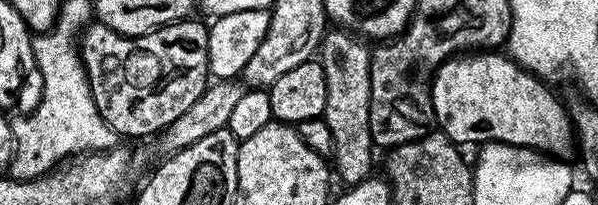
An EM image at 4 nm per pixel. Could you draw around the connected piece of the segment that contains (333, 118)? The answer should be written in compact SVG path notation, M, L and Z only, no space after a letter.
M346 28L328 29L321 43L321 61L325 68L325 108L322 119L325 124L329 124L329 132L335 141L333 174L343 181L344 187L355 186L373 174L371 165L375 162L375 154L371 151L371 51L372 47L360 35Z

